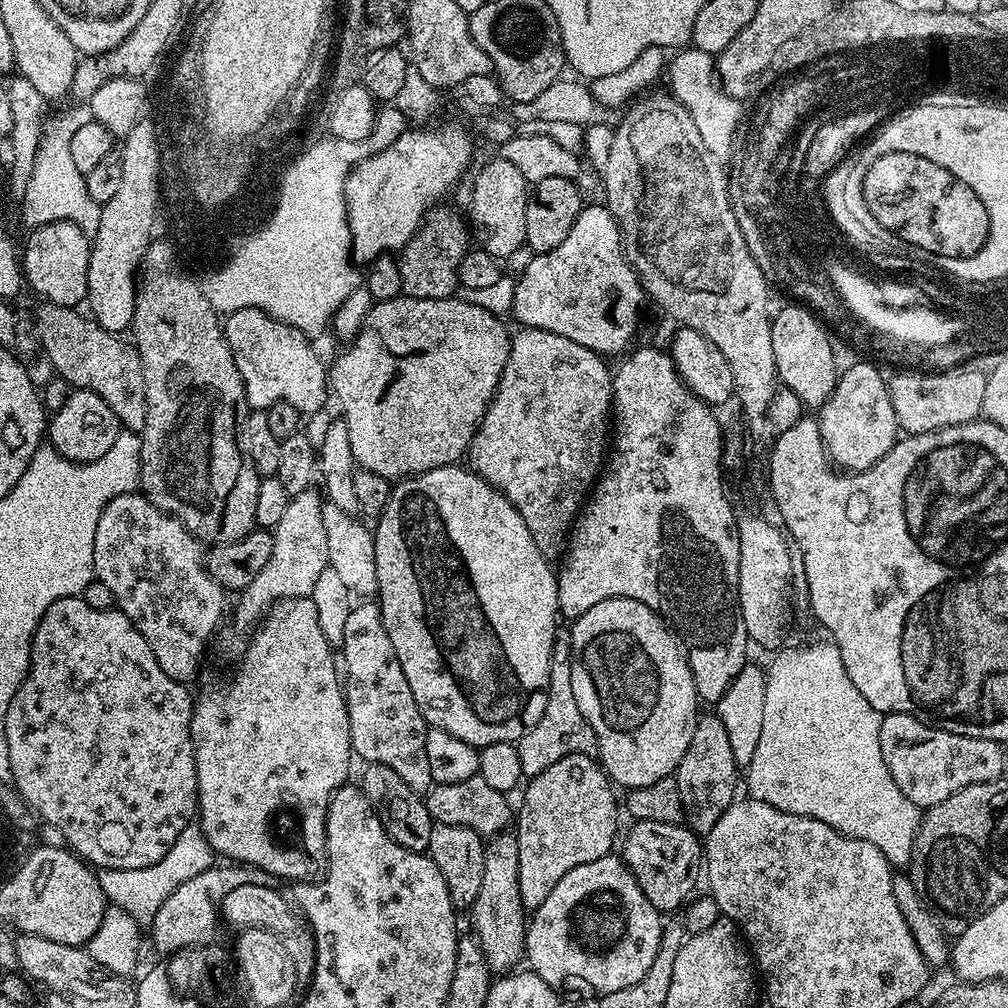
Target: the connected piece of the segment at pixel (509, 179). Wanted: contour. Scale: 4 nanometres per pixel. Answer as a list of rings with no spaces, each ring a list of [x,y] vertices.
[[[501,156],[486,163],[471,181],[472,202],[468,222],[475,245],[492,257],[506,260],[515,250],[525,245],[526,202],[530,184],[512,162]]]

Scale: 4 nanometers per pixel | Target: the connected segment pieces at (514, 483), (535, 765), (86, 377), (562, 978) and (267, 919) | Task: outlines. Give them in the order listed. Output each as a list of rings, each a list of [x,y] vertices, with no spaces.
[[[524,328],[520,330],[520,333],[515,333],[512,336],[512,349],[508,355],[508,361],[496,387],[496,394],[489,402],[486,414],[480,423],[480,429],[474,434],[472,445],[466,453],[467,463],[472,471],[482,477],[487,484],[498,489],[516,507],[518,514],[522,514],[522,522],[526,522],[526,530],[530,530],[530,538],[534,538],[538,550],[542,550],[542,554],[549,558],[559,557],[565,551],[572,525],[576,523],[576,517],[580,515],[581,507],[601,475],[602,465],[606,460],[606,445],[610,440],[612,378],[614,375],[613,369],[611,367],[608,369],[608,364],[609,361],[600,353],[586,350],[586,346],[578,346],[578,342],[570,342],[570,338],[562,338],[562,334],[550,334],[546,330],[537,328]]]
[[[560,626],[556,629],[556,641],[552,644],[550,678],[546,692],[546,710],[542,710],[542,718],[538,718],[538,726],[527,729],[523,738],[515,741],[515,746],[518,750],[518,762],[522,762],[522,777],[524,778],[542,774],[546,766],[554,766],[558,758],[566,758],[570,754],[591,757],[597,755],[594,730],[590,722],[582,718],[582,710],[578,710],[578,702],[574,699],[571,627]]]
[[[47,302],[39,306],[36,330],[44,347],[43,355],[51,364],[53,373],[72,384],[68,386],[73,389],[85,388],[98,394],[98,398],[102,398],[102,402],[106,402],[120,419],[121,429],[140,433],[146,422],[146,382],[135,343],[120,340],[124,338],[108,332],[95,319],[84,317],[76,308],[63,308]]]
[[[609,854],[594,862],[574,866],[550,890],[546,902],[542,902],[531,913],[526,924],[524,950],[526,964],[531,971],[542,978],[557,993],[577,992],[577,997],[591,998],[605,996],[626,986],[634,986],[650,970],[654,954],[662,935],[662,913],[656,909],[642,892],[634,874],[628,869],[619,855]]]
[[[247,884],[238,886],[226,894],[221,904],[221,917],[224,917],[232,928],[243,930],[246,928],[264,929],[272,932],[292,958],[297,974],[299,985],[307,985],[312,978],[313,970],[316,968],[316,942],[315,936],[309,927],[290,912],[285,900],[278,894],[276,888]]]

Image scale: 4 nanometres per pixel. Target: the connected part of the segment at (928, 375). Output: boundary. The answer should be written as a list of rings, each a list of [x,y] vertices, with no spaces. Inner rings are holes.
[[[961,366],[948,372],[935,370],[900,370],[896,377],[888,380],[890,402],[894,406],[896,420],[905,433],[933,432],[946,426],[958,426],[977,419],[983,413],[982,398],[986,395],[986,375],[983,371],[972,368],[976,366]]]

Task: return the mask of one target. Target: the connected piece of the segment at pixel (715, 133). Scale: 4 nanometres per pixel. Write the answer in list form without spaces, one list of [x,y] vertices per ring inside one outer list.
[[[688,46],[674,55],[676,56],[673,59],[671,57],[666,66],[666,79],[668,78],[670,84],[668,88],[671,95],[683,104],[694,118],[706,150],[710,150],[710,154],[727,152],[733,124],[736,122],[737,107],[736,104],[732,104],[732,101],[725,100],[724,96],[719,93],[713,53]]]

